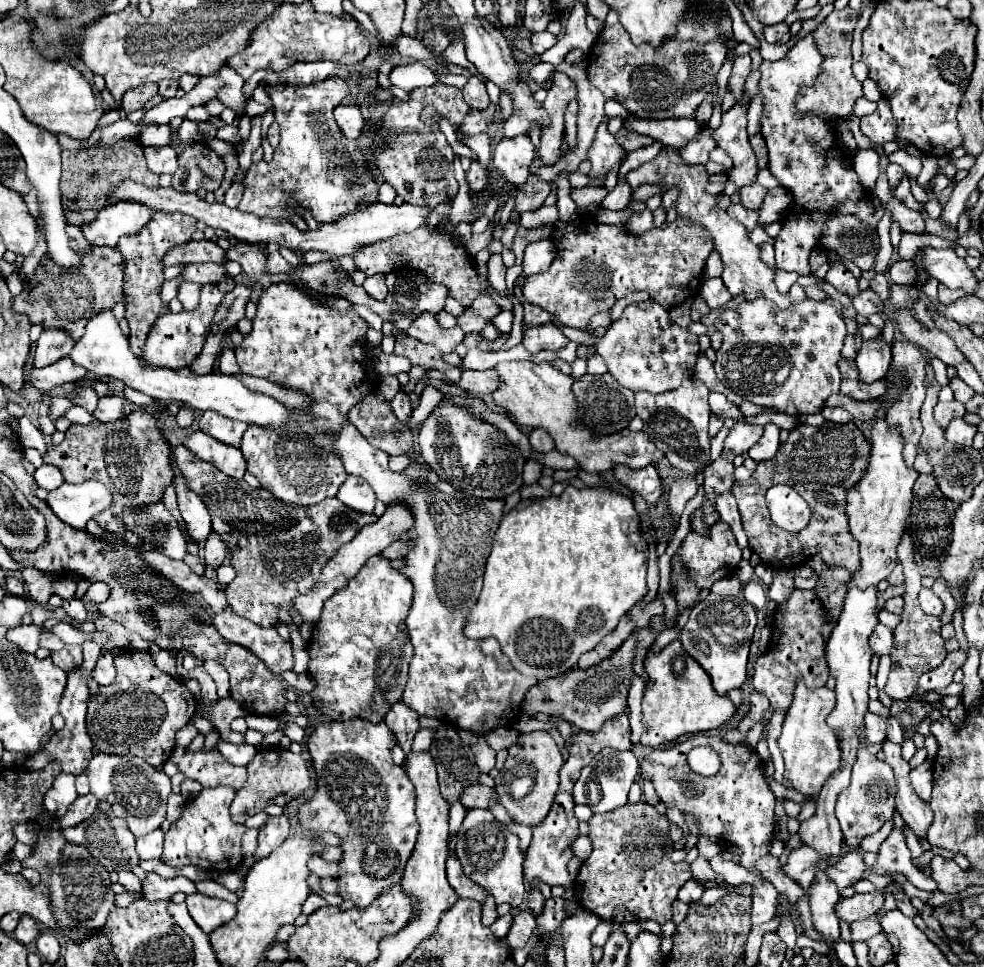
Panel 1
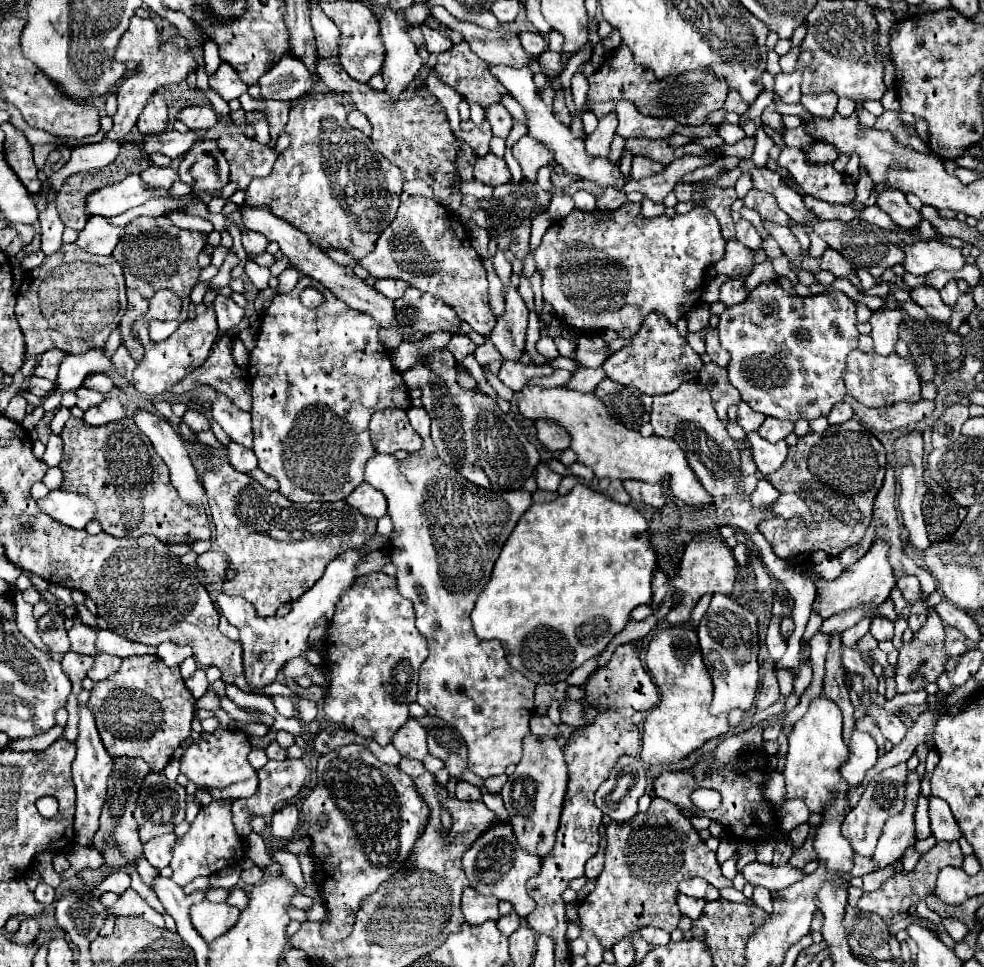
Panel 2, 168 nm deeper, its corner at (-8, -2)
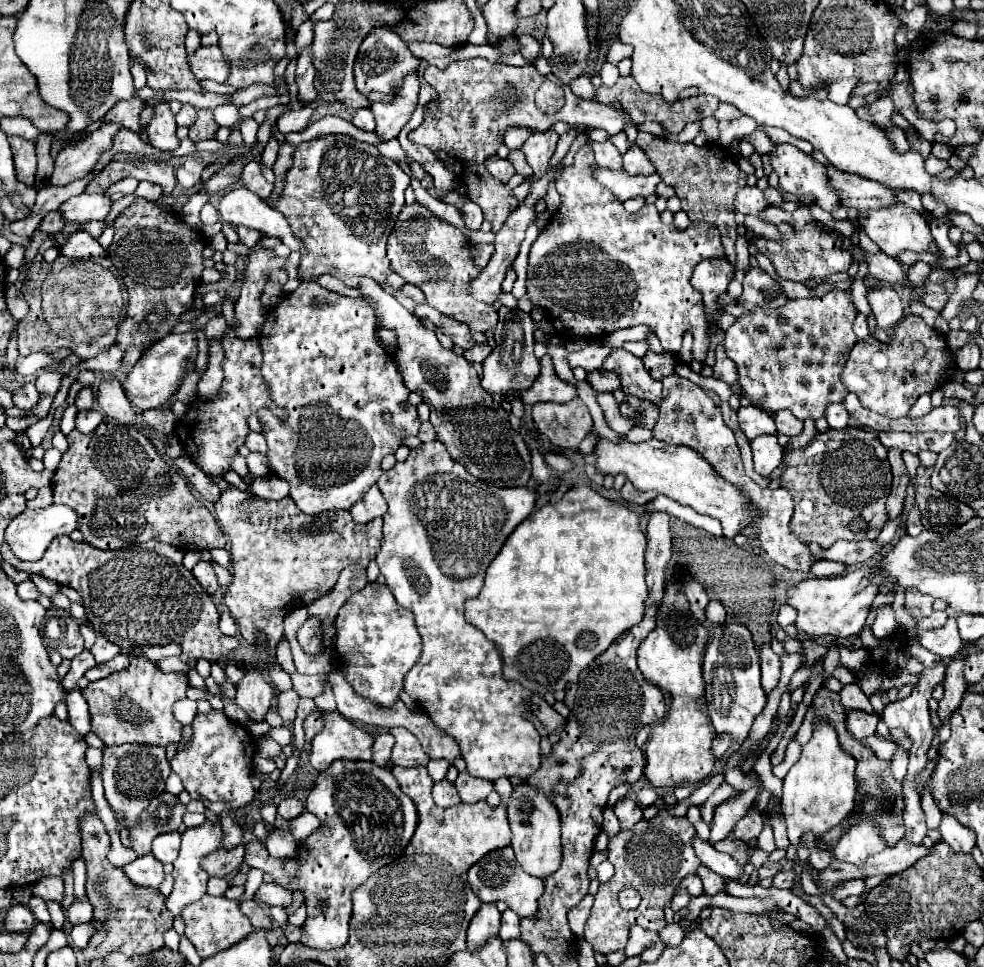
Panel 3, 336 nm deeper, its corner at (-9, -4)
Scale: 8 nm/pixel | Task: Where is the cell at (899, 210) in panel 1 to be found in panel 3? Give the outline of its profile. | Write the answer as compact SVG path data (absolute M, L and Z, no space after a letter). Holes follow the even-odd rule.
M828 167L828 177L832 181L832 187L840 195L840 203L848 207L856 207L858 211L892 207L898 203L898 197L894 195L894 191L876 181L850 175L834 167Z

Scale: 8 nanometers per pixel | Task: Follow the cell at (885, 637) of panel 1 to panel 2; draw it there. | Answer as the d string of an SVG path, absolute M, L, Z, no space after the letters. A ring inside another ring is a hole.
M875 617L869 631L877 641L889 641L893 637L893 623L885 617Z

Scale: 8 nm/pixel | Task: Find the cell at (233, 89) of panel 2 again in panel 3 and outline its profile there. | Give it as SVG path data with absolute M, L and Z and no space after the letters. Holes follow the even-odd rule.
M200 47L188 63L198 79L210 79L216 83L226 83L228 79L228 63L220 47Z

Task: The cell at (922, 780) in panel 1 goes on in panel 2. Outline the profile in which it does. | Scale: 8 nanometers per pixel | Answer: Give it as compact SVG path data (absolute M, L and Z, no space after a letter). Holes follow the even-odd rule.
M929 797L929 817L931 817L931 831L937 841L959 841L963 837L949 805L943 799Z

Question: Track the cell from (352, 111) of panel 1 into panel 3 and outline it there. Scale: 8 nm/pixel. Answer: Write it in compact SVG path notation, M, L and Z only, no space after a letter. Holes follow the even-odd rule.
M358 109L356 115L352 117L352 123L364 131L374 131L374 117L372 117L372 111L370 109Z

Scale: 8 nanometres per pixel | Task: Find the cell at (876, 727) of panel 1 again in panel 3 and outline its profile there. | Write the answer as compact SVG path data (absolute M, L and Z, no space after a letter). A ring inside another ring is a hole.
M848 711L848 731L856 737L856 739L866 739L870 735L876 733L876 723L878 723L878 715L876 713L864 713L864 711Z

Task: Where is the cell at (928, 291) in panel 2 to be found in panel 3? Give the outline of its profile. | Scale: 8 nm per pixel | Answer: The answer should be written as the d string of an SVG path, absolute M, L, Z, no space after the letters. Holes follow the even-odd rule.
M918 261L918 263L914 263L914 265L908 269L908 281L910 281L910 285L914 287L916 293L920 293L920 289L922 289L924 281L928 279L930 271L932 271L932 267L926 265L924 261Z

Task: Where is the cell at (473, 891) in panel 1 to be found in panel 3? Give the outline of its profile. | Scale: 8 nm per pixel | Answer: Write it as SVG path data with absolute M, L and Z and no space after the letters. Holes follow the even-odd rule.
M492 903L480 905L478 913L474 913L470 927L468 927L468 949L474 951L476 947L482 947L486 939L498 935L500 929L500 911Z

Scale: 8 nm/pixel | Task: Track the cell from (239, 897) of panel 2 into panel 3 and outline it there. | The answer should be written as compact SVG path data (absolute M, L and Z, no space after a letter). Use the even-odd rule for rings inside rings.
M254 899L242 901L242 903L240 903L240 911L250 917L250 921L252 921L254 927L270 927L270 925L272 925L272 921L270 921L270 917L266 915L266 911L264 911Z

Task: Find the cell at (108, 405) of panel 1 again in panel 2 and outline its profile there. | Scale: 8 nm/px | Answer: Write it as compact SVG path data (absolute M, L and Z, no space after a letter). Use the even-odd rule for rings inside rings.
M107 397L99 405L89 407L83 421L89 423L89 425L103 425L103 423L109 423L113 419L123 419L125 413L127 413L127 409L123 407L123 403L119 399Z

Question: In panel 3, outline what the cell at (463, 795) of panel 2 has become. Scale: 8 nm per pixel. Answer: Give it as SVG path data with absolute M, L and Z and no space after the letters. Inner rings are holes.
M444 779L440 783L434 783L432 797L434 797L436 805L440 805L440 807L452 807L452 805L460 803L460 795L458 795L454 783L450 783L448 779Z

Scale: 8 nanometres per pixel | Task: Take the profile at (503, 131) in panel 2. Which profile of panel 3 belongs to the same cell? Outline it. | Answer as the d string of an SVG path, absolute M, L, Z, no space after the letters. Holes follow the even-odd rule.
M508 127L504 131L504 145L510 147L510 149L520 149L522 143L532 135L530 129L524 129L524 127Z

